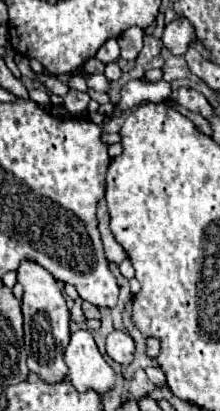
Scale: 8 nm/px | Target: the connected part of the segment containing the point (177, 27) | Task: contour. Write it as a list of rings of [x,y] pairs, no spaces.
[[[177,18],[173,22],[169,22],[163,30],[161,42],[165,48],[169,48],[175,56],[183,56],[183,52],[187,50],[189,42],[193,36],[193,26],[189,20],[185,18]]]

